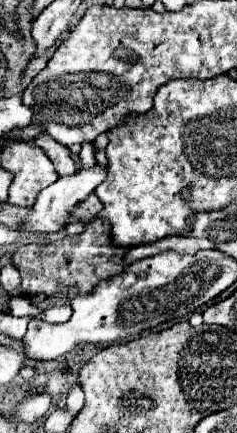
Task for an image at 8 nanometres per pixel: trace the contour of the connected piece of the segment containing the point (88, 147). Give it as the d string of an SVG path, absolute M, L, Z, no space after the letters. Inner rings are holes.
M83 144L81 152L79 152L79 160L83 164L83 168L93 168L95 164L95 150L93 150L93 144Z

